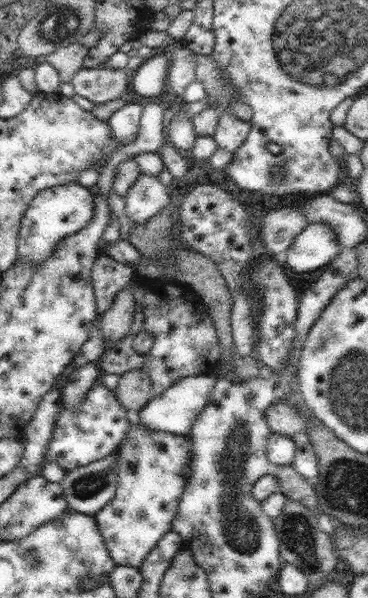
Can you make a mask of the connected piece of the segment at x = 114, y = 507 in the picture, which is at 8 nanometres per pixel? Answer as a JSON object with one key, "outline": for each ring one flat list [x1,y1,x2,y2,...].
{"outline":[[135,419,135,421,131,421,125,442,120,443,116,452,118,452,116,493,112,497,112,501,96,512,94,516,103,541,116,566,139,568,160,538,172,529,172,519,176,517,180,496,184,494,184,488,186,488,186,482,190,475,190,462,192,462,192,454,194,454,192,453,192,439,184,435,164,433,164,431,146,431,145,426]]}

